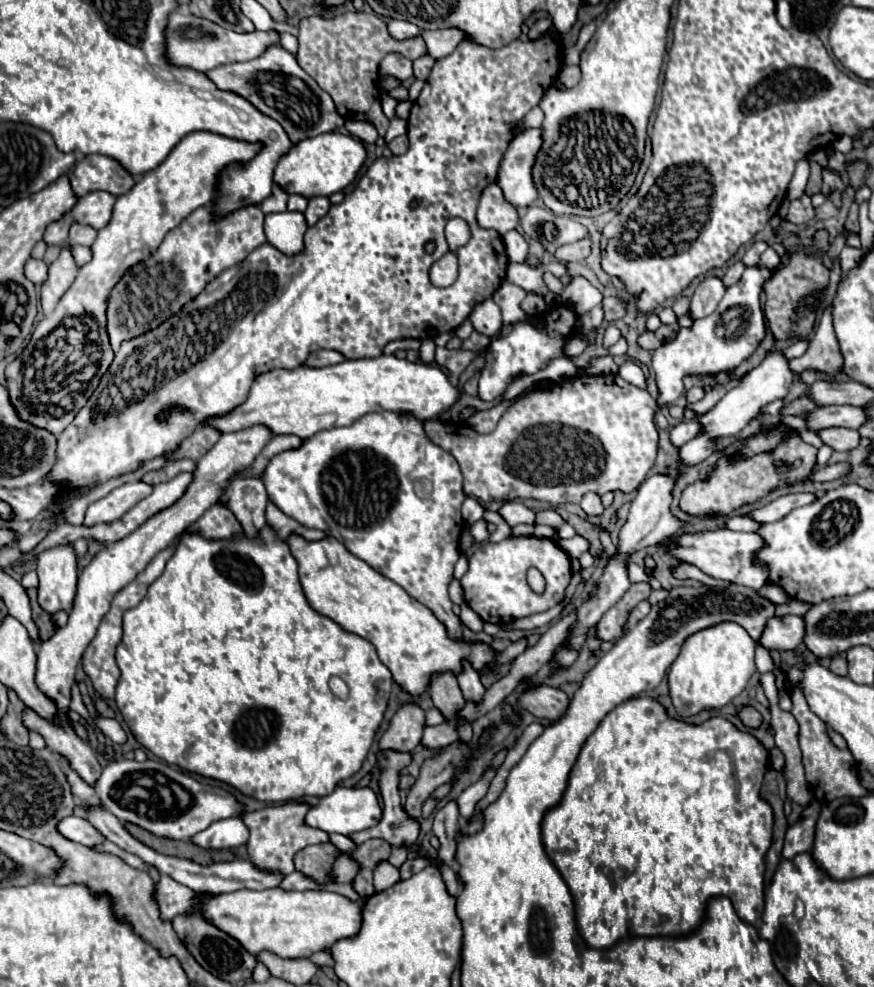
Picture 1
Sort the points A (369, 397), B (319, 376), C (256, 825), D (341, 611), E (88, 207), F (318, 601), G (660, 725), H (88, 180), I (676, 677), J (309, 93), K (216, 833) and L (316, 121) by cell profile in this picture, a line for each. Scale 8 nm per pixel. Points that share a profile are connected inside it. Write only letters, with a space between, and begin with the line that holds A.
A B
C
D F
E
G
H
I
J L
K

